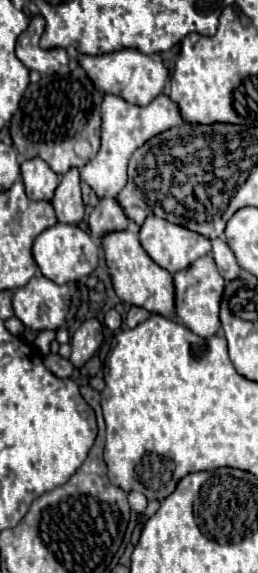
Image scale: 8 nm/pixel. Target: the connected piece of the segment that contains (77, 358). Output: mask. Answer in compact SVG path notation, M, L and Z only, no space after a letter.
M96 318L84 320L72 336L72 364L82 366L102 344L102 324Z

